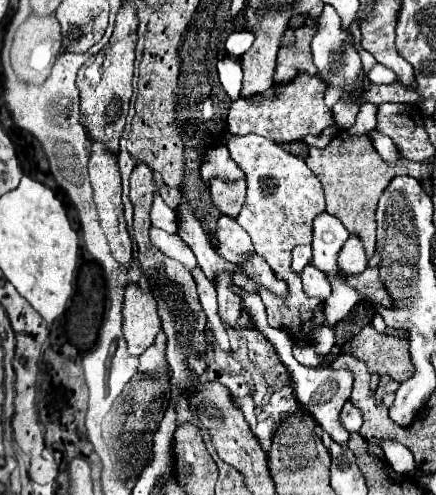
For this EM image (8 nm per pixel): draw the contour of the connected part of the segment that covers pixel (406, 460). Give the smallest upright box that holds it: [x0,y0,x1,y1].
[375,440,416,474]

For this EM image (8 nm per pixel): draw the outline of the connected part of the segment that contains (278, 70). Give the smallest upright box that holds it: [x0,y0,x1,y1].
[275,26,317,84]

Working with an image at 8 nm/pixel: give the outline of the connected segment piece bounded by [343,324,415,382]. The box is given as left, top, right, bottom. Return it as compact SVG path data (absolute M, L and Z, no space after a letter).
M371 324L353 336L343 348L347 354L363 360L369 366L369 372L391 374L397 382L405 382L413 376L415 368L409 356L409 342L377 332Z

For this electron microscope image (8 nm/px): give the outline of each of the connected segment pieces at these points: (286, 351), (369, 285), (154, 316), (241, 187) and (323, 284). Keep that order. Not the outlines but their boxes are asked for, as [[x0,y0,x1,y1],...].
[[233,288,353,444],[347,266,393,308],[123,284,161,356],[209,178,245,218],[301,264,331,298]]

